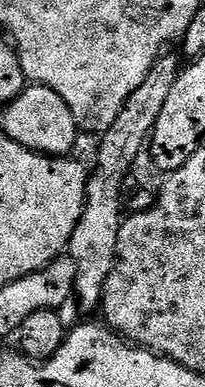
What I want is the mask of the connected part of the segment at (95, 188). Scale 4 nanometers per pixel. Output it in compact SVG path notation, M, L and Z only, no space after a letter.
M164 54L159 57L149 72L149 78L145 78L145 82L141 82L141 86L129 94L129 102L121 106L121 114L117 114L113 126L109 126L109 130L98 137L99 149L95 152L95 169L92 167L87 177L87 199L83 201L83 213L67 244L73 266L77 266L74 297L84 313L94 308L96 311L103 303L105 286L117 258L117 234L121 234L125 219L123 183L127 180L131 163L142 152L144 155L153 126L157 126L157 118L161 115L161 106L165 106L165 98L169 98L169 90L173 90L173 82L177 82L181 63L180 57L176 56Z

